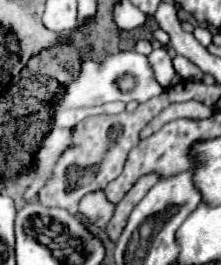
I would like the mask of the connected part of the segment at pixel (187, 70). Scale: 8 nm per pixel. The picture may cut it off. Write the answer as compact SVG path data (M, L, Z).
M176 54L172 58L172 66L184 80L202 80L202 70L198 66L194 66L190 60L186 60L186 56Z

